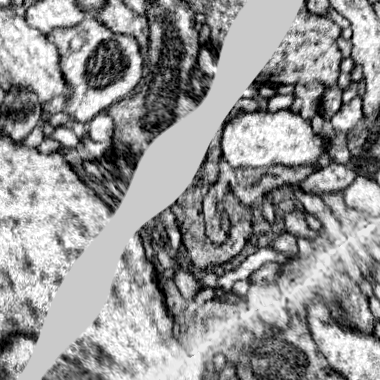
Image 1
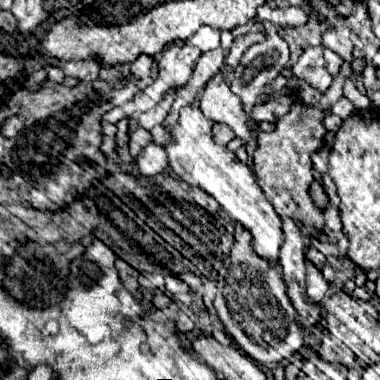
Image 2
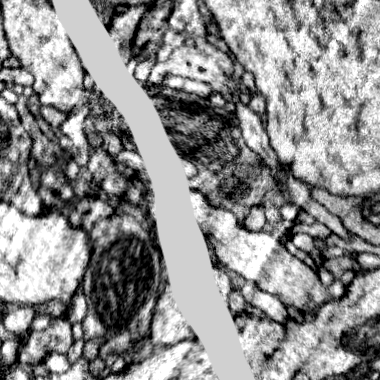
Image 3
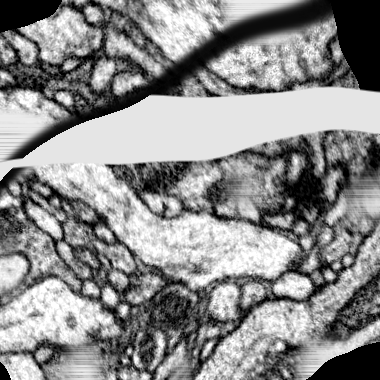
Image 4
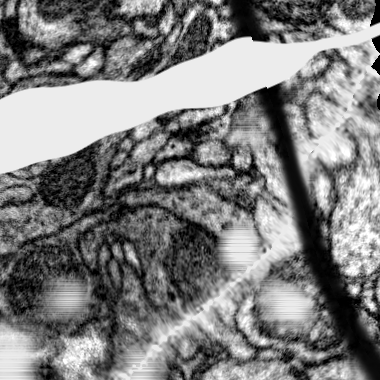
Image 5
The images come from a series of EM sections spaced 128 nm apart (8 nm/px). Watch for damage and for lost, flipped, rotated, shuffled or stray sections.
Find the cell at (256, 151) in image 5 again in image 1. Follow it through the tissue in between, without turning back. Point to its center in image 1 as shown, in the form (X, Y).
(117, 17)

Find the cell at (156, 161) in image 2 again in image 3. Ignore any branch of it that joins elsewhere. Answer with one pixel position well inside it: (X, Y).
(255, 220)

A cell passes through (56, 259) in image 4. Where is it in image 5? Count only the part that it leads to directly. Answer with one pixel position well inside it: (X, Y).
(365, 238)

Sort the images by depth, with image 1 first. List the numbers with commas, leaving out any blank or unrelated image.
1, 3, 4, 2, 5

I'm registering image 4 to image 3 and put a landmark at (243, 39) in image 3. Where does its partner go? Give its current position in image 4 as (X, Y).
(171, 33)

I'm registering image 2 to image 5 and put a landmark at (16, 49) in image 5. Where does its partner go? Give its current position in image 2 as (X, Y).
(12, 59)

